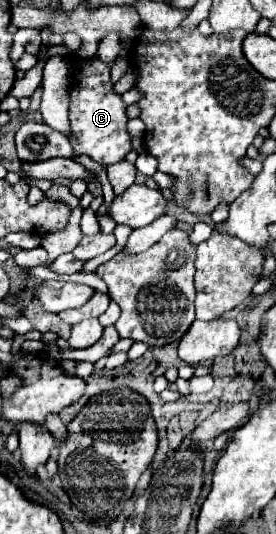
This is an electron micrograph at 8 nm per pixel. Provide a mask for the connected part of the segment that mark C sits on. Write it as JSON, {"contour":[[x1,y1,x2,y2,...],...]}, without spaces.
{"contour":[[91,58,87,62,79,62,71,82,71,104,69,104,69,120,71,120,71,144,75,154,87,154,95,162,109,166,125,158,131,150,131,136,127,134,127,114,125,104,119,94,111,90,109,66,99,58]]}

